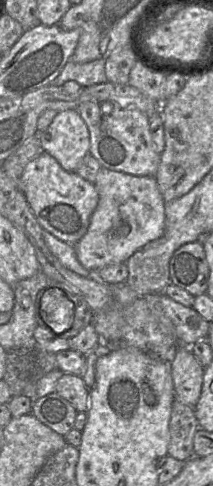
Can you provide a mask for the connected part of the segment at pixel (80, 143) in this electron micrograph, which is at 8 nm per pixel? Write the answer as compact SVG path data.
M76 109L59 111L45 131L38 132L44 152L54 157L67 172L75 172L81 159L89 153L90 134L85 121Z

